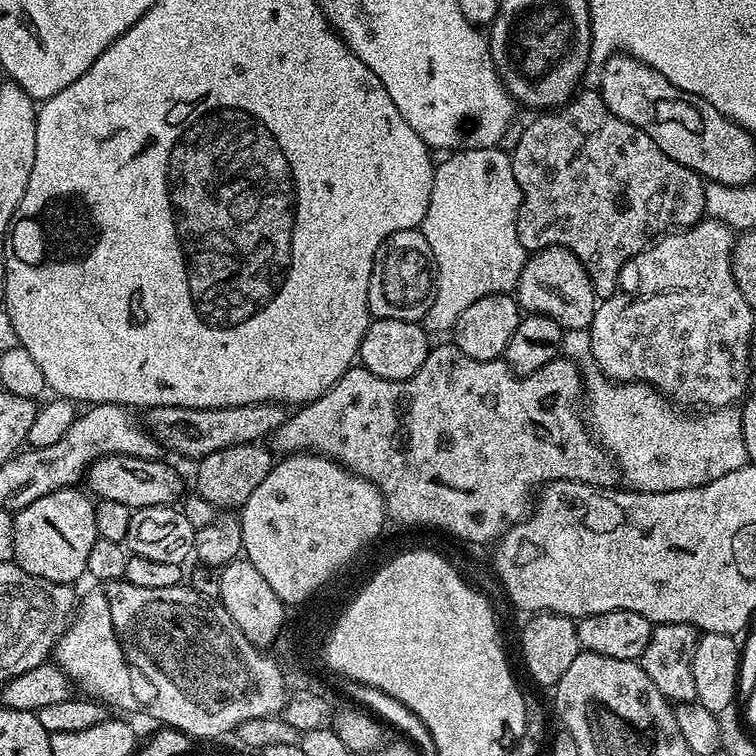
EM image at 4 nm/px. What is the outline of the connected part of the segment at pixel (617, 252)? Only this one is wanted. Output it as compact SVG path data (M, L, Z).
M577 91L568 103L560 105L559 108L537 115L540 116L537 120L530 121L521 130L520 137L516 140L516 149L511 149L514 178L518 178L518 186L522 194L522 202L518 210L518 222L516 223L518 226L518 242L522 242L524 251L528 254L535 254L546 247L564 247L566 250L572 251L577 256L578 262L585 268L586 274L589 275L589 280L593 284L593 292L597 298L611 300L618 292L622 266L626 266L626 262L630 262L630 258L634 258L634 254L638 254L643 248L647 248L653 240L665 235L669 229L688 228L691 224L696 224L701 220L705 215L704 197L706 189L704 187L706 187L706 184L697 172L674 162L674 158L662 154L662 150L658 150L654 141L647 134L642 134L642 130L638 130L638 126L630 126L630 122L622 122L622 118L618 118L618 114L614 114L610 110L610 106L606 106L606 102L601 98L599 91L584 91Z

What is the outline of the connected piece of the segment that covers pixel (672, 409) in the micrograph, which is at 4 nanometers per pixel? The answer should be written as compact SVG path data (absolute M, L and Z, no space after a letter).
M599 370L591 371L583 373L586 423L600 447L616 461L623 483L629 489L637 492L669 492L706 486L714 482L714 478L722 478L722 474L730 474L730 470L738 470L749 463L742 434L743 415L739 407L718 408L703 414L685 414L650 384L622 384L609 380Z

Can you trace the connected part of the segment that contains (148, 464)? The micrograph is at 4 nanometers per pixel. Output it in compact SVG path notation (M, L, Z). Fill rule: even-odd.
M103 456L91 464L86 473L86 484L92 487L91 495L101 500L122 502L122 506L132 509L145 508L146 506L162 506L163 504L175 505L185 495L184 484L180 476L168 464L163 464L163 459L147 460L146 458L130 458L129 456Z

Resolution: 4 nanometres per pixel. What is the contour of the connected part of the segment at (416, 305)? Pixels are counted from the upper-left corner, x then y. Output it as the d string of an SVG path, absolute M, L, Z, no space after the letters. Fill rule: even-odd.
M411 228L390 234L378 246L378 254L374 254L368 291L369 313L378 320L398 318L420 322L430 310L435 293L436 259L423 231Z

